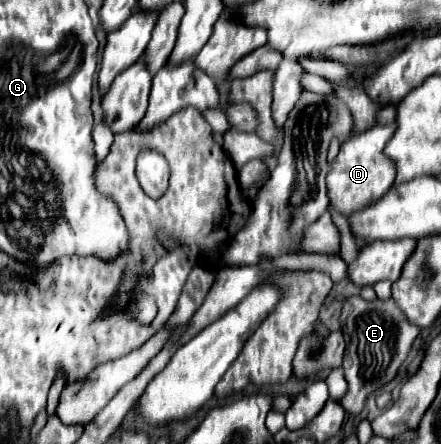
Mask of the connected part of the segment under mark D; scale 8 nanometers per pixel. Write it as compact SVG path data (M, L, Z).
M396 122L392 124L376 124L374 128L350 136L342 146L340 154L328 168L328 198L330 208L336 212L342 212L344 216L350 216L352 212L358 212L366 208L372 200L378 200L388 188L394 184L396 178L396 166L394 160L384 154L384 146L396 132Z

